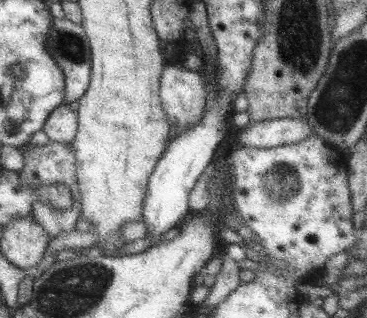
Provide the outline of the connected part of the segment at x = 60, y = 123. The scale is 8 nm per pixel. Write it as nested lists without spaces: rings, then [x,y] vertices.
[[[60,105],[48,115],[43,131],[52,142],[71,143],[78,130],[77,118],[76,111],[71,110],[68,105]]]

